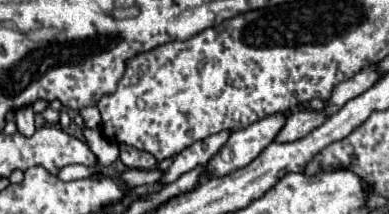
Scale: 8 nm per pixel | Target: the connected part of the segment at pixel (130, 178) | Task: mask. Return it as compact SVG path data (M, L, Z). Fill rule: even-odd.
M133 169L133 171L123 171L121 177L129 185L143 185L143 183L155 183L155 181L159 181L163 177L163 171L161 169L151 169L151 171Z

